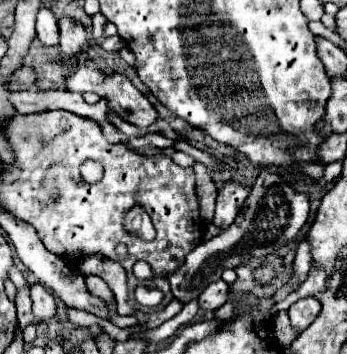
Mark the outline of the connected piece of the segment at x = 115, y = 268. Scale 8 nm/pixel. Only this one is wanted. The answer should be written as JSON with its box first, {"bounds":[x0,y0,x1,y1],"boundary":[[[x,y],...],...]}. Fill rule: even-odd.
{"bounds":[80,254,138,316],"boundary":[[[96,254],[96,256],[84,258],[84,262],[80,264],[80,270],[84,274],[96,274],[96,276],[100,276],[110,286],[110,290],[116,296],[116,304],[118,304],[116,310],[118,310],[120,316],[136,316],[138,314],[138,310],[128,304],[126,272],[124,272],[124,268],[122,268],[120,262]]]}

